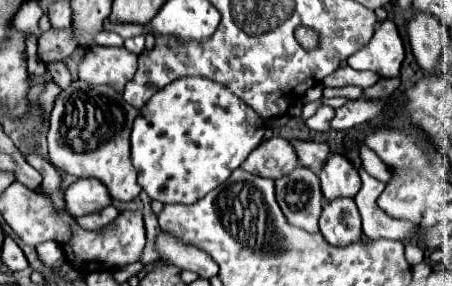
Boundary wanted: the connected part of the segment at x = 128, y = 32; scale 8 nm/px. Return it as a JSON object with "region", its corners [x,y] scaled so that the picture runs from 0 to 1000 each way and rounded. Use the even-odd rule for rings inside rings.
{"region":[[[241,70],[232,77],[232,105],[259,112],[272,133],[299,133],[299,126],[316,119],[316,91],[312,84],[246,84]]]}

